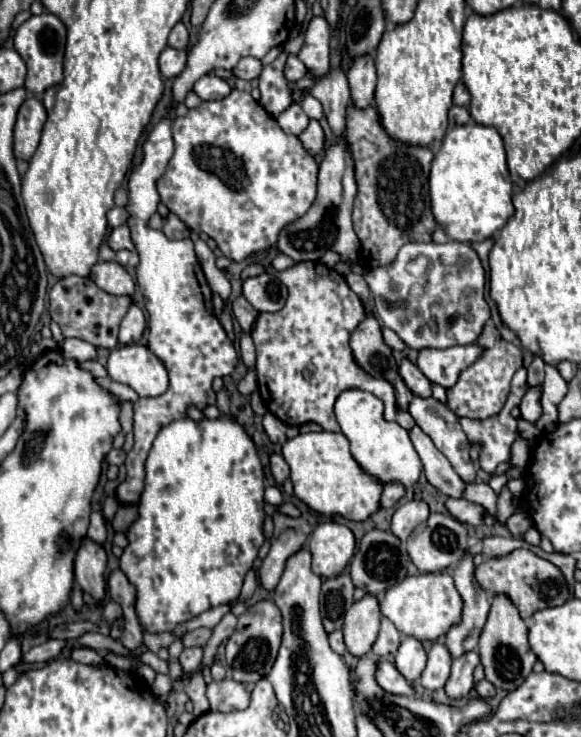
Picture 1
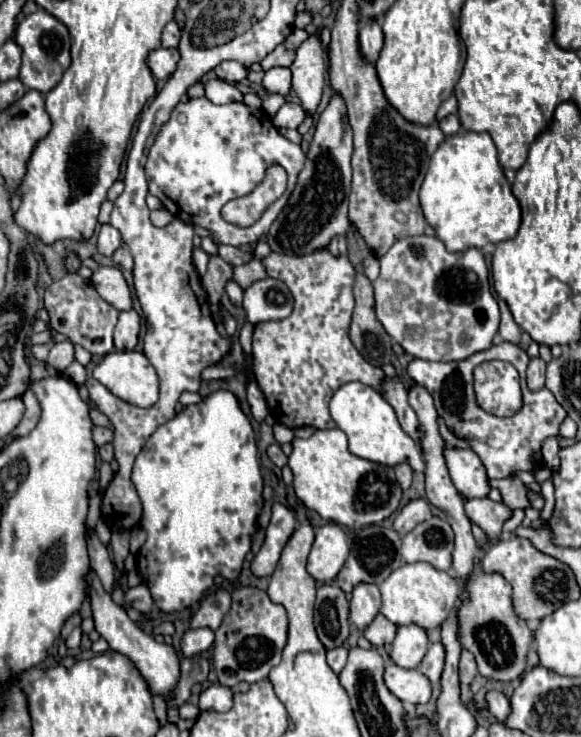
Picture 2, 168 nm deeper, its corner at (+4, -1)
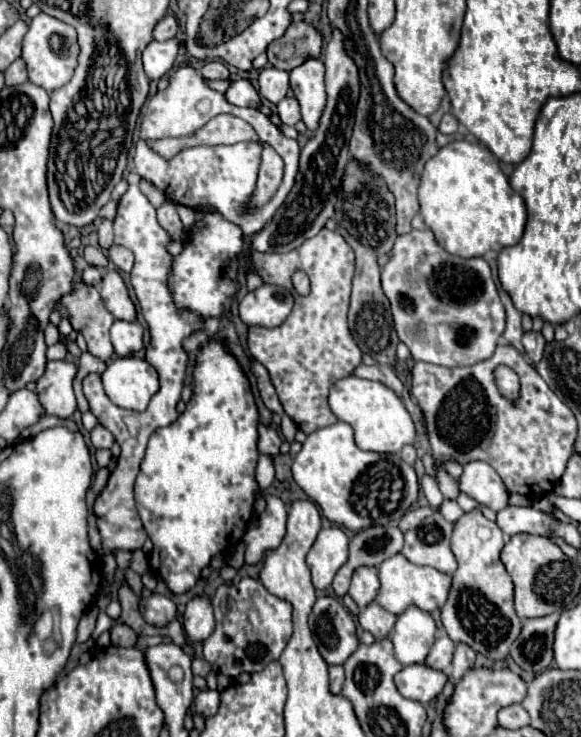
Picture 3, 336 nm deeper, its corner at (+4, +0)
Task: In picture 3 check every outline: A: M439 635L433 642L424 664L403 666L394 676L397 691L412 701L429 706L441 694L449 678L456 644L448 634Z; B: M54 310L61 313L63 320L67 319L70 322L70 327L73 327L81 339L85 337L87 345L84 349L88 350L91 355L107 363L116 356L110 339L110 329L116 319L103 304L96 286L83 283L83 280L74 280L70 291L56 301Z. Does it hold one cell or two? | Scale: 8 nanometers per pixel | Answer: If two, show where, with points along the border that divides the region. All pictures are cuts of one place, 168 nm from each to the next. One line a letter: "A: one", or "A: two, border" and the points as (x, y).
A: two, border (424, 663), (426, 666), (448, 674)
B: one

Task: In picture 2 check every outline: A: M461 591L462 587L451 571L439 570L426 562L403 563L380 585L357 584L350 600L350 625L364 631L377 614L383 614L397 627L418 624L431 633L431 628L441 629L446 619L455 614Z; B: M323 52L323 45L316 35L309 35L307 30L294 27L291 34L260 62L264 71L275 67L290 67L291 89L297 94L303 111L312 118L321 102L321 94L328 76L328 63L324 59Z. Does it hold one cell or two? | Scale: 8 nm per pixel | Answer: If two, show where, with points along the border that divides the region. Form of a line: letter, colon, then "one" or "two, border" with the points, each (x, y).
A: two, border (378, 585), (381, 596), (380, 613)
B: two, border (310, 35), (297, 48), (290, 66)

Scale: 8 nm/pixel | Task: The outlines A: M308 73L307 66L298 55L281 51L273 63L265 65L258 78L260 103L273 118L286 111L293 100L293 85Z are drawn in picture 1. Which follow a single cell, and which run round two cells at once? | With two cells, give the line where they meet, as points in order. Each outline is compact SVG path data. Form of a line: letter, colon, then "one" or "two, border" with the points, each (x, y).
A: two, border (288, 54), (284, 65), (284, 76), (292, 85)

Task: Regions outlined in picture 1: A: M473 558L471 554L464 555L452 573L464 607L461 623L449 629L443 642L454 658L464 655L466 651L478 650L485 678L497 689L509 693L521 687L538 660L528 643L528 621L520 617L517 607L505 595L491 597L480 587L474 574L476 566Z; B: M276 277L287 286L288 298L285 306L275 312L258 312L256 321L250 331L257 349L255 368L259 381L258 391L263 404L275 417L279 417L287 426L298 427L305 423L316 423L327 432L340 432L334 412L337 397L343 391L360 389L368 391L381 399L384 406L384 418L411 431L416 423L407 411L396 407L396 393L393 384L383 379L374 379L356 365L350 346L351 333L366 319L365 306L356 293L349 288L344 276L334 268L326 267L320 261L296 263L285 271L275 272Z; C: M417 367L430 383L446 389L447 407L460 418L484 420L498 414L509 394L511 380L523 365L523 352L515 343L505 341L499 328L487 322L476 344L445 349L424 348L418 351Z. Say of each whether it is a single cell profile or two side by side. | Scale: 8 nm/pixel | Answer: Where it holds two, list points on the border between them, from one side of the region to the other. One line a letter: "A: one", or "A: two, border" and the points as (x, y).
A: two, border (491, 597), (488, 615), (478, 638), (478, 649)
B: one
C: two, border (475, 344), (481, 350), (479, 356), (459, 373), (454, 383), (446, 390)

